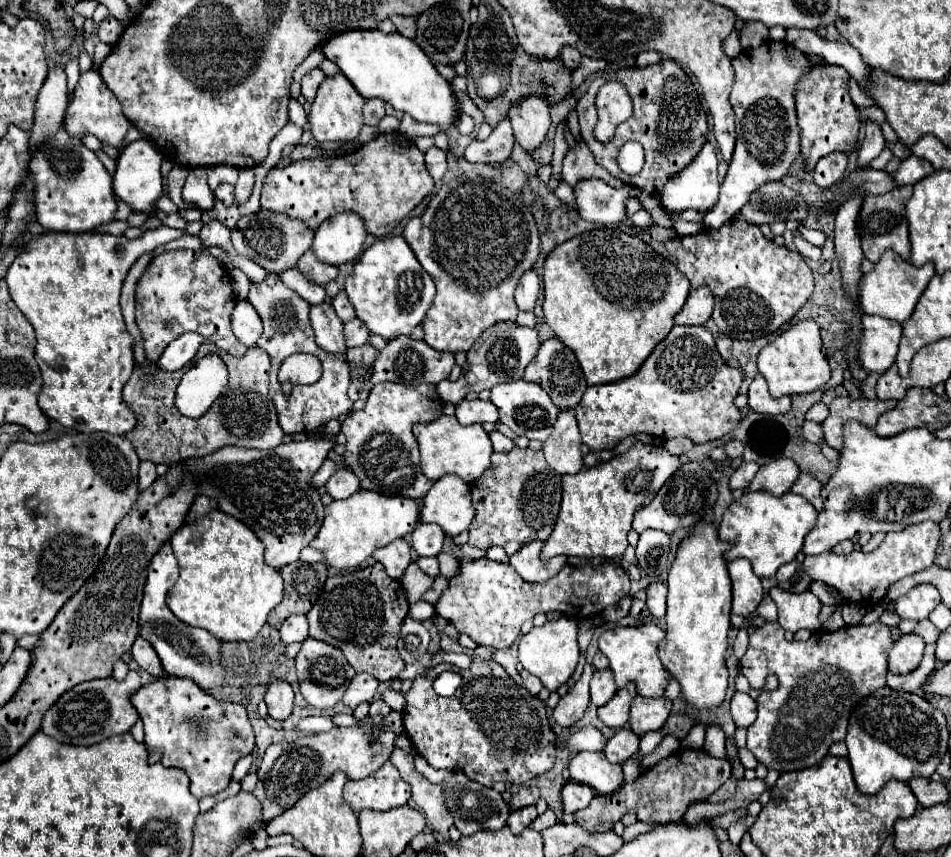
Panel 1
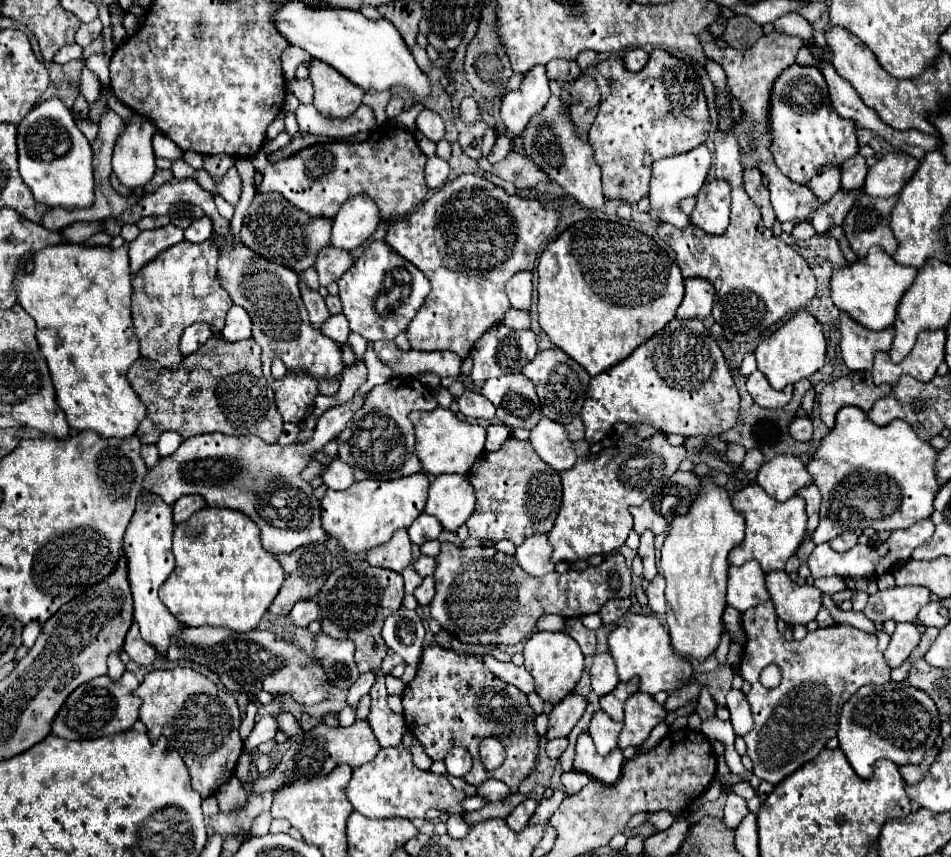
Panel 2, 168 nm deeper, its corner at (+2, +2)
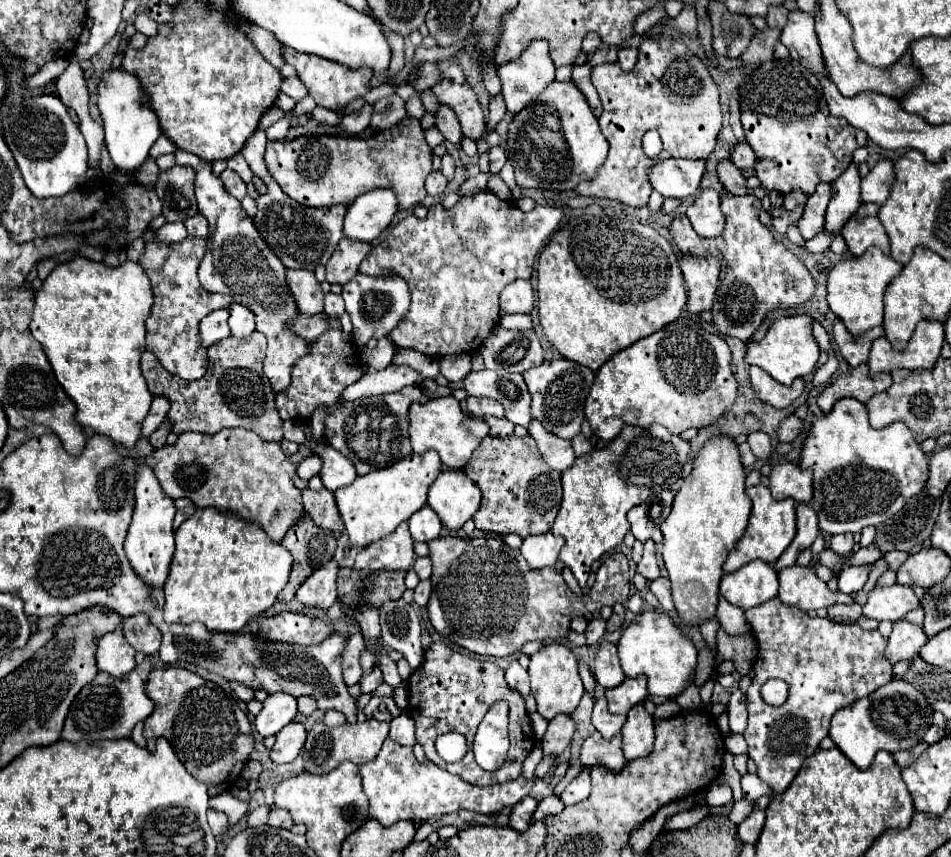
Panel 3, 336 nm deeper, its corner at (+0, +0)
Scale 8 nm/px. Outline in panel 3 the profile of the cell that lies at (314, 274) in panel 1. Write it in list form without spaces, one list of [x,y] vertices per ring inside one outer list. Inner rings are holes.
[[[343,237],[339,245],[335,247],[331,259],[327,261],[327,281],[345,285],[349,279],[353,279],[359,273],[359,265],[365,259],[365,255],[371,251],[369,243],[351,241]]]

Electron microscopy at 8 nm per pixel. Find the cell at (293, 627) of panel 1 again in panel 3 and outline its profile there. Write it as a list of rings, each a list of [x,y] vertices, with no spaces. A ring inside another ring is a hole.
[[[331,559],[321,569],[317,569],[311,577],[307,577],[307,581],[297,591],[299,603],[303,603],[307,607],[317,607],[323,611],[329,609],[337,599],[337,587],[335,587],[337,571],[339,571],[339,567]]]

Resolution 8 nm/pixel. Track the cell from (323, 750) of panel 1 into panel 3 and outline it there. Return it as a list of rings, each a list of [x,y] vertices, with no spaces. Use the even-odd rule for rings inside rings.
[[[367,719],[365,723],[353,723],[353,725],[345,723],[341,727],[329,727],[325,723],[317,723],[307,733],[307,741],[303,747],[305,771],[315,775],[325,775],[333,771],[337,765],[341,765],[343,761],[353,761],[355,765],[369,763],[379,753],[383,741],[387,739],[387,733],[389,733],[389,723],[377,719]]]

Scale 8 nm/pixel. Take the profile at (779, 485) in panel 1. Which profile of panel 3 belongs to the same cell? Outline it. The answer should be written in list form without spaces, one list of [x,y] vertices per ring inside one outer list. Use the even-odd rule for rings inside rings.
[[[779,463],[769,473],[769,489],[775,501],[793,497],[795,501],[813,499],[813,475],[795,463]]]

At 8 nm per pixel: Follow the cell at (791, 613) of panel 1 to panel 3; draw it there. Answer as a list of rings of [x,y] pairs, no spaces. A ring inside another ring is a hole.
[[[787,567],[777,573],[779,575],[779,599],[789,607],[799,607],[801,611],[829,607],[833,603],[849,603],[851,595],[831,593],[827,583],[823,583],[811,569],[807,567]]]

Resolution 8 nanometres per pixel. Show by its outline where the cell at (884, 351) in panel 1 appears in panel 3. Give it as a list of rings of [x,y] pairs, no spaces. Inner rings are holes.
[[[835,319],[835,323],[833,323],[833,339],[837,341],[843,359],[845,359],[851,367],[857,367],[857,365],[861,365],[861,363],[867,363],[873,341],[879,339],[879,337],[883,337],[883,335],[885,335],[883,327],[873,327],[873,329],[867,331],[865,335],[851,335],[851,333],[845,329],[845,325],[843,325],[841,319]]]

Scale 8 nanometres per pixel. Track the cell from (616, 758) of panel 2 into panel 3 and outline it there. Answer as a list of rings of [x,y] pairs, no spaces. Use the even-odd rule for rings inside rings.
[[[599,733],[589,735],[581,747],[579,761],[583,767],[605,767],[609,771],[619,773],[625,767],[621,735],[615,735],[611,741],[605,741]]]

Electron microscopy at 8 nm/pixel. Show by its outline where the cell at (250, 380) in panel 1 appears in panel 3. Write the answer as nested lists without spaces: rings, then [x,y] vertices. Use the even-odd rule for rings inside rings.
[[[255,331],[245,339],[227,337],[209,349],[209,367],[207,373],[197,381],[185,381],[177,375],[165,371],[155,355],[143,351],[141,371],[149,385],[153,397],[167,397],[171,409],[167,421],[171,423],[171,433],[179,435],[185,431],[197,433],[217,433],[227,427],[243,427],[255,431],[265,441],[283,439],[283,421],[279,419],[275,407],[275,391],[271,389],[269,379],[263,373],[267,339],[263,333]]]

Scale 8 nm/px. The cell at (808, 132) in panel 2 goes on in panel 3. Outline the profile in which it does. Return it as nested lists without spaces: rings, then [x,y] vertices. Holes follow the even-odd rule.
[[[795,59],[751,67],[741,83],[741,123],[745,137],[759,161],[755,165],[763,187],[787,193],[801,189],[811,195],[817,183],[833,183],[853,161],[853,151],[865,147],[867,133],[851,127],[845,119],[831,117],[819,79]]]

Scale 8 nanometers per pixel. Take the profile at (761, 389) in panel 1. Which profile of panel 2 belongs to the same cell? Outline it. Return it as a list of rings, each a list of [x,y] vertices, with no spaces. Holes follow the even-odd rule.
[[[753,371],[749,377],[747,377],[747,391],[751,393],[751,397],[761,405],[761,407],[785,407],[789,401],[791,401],[791,395],[793,395],[793,385],[787,385],[783,391],[775,391],[767,377],[761,373],[761,371]]]

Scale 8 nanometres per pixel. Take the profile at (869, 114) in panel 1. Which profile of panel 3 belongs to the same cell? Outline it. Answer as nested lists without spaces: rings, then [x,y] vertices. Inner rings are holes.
[[[793,11],[787,25],[781,31],[781,43],[791,51],[791,57],[811,73],[821,73],[829,79],[827,67],[823,67],[823,55],[819,55],[819,41],[813,27],[813,17],[803,11]]]

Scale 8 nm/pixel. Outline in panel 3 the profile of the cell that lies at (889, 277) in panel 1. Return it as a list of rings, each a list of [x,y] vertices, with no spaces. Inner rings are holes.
[[[869,247],[861,257],[839,261],[827,279],[827,301],[831,311],[845,323],[853,335],[863,335],[871,327],[883,325],[883,295],[889,283],[901,273],[903,265],[883,255],[879,247]]]

